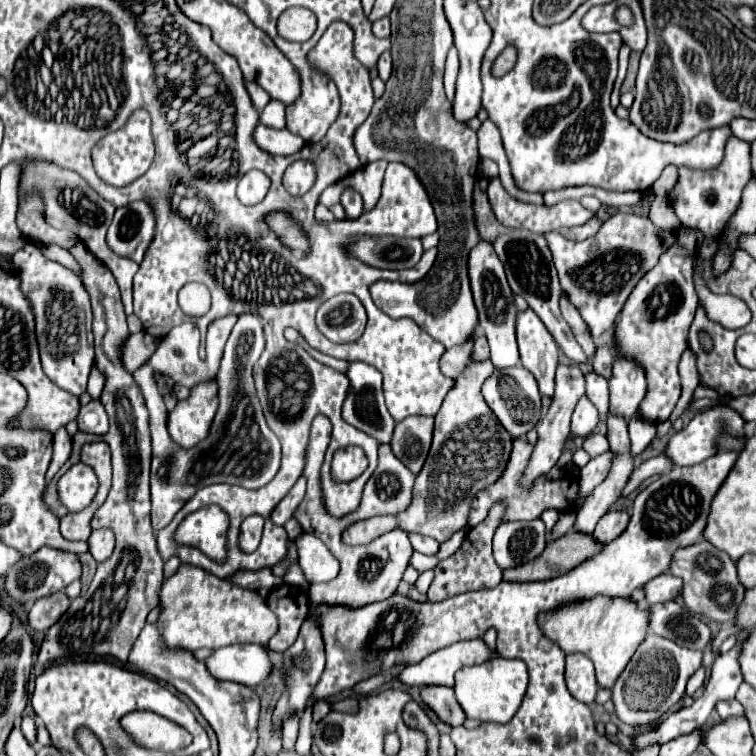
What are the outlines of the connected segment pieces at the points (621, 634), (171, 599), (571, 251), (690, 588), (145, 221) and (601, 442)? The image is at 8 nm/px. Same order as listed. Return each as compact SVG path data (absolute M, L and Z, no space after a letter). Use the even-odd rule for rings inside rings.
M595 596L589 600L575 600L561 604L553 610L541 612L537 622L543 634L555 642L565 654L583 652L595 664L597 682L603 688L611 688L617 676L625 670L627 662L641 646L641 642L649 634L649 608L639 610L637 602L631 598L609 598L609 596Z
M181 564L179 570L163 580L161 588L163 614L157 620L161 636L169 646L199 650L199 648L223 648L229 644L267 644L277 634L277 616L269 610L267 602L257 590L239 588L221 580L197 566Z
M623 212L611 216L601 226L601 230L585 242L567 240L559 232L547 232L543 234L543 238L547 240L547 246L553 254L561 288L569 292L569 298L573 300L573 304L577 304L583 320L591 328L593 338L599 338L601 334L613 328L615 318L619 316L635 284L659 262L663 252L667 252L671 246L677 244L673 232L667 230L657 232L657 228L647 216ZM669 236L671 242L667 242Z
M701 540L689 548L677 550L669 572L683 578L683 600L693 614L721 624L735 624L739 606L745 598L745 586L739 582L737 564L729 558L729 554L721 552L707 540Z
M131 202L115 210L107 244L119 256L141 262L155 236L155 214L147 202Z
M589 434L589 436L585 438L585 442L583 442L583 450L585 450L591 458L595 458L595 456L599 456L599 454L603 454L603 452L609 450L609 442L607 442L607 438L601 436L601 434Z

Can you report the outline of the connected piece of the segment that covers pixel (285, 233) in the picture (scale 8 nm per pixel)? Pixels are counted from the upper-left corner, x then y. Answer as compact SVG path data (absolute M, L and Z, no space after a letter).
M285 210L269 212L263 220L269 226L269 230L275 232L279 242L293 252L293 256L303 258L303 256L309 254L311 240L307 236L307 232L301 228L299 220L295 220L291 216L291 212L285 212Z

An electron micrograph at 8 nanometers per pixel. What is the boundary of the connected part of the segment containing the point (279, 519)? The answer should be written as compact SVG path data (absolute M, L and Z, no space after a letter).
M301 476L301 478L295 482L295 486L287 492L287 496L277 504L277 508L275 508L273 514L271 514L271 520L273 520L275 524L283 526L283 524L293 516L295 508L301 504L303 496L305 496L305 478Z

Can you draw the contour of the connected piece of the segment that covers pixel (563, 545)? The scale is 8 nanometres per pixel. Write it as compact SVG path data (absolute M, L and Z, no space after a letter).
M571 530L563 538L549 542L543 556L533 560L533 564L525 564L521 568L509 568L509 572L503 572L503 580L507 582L551 580L577 568L585 560L599 554L603 548L605 546L599 544L591 534Z

